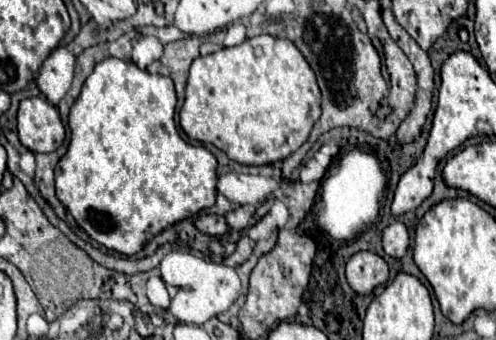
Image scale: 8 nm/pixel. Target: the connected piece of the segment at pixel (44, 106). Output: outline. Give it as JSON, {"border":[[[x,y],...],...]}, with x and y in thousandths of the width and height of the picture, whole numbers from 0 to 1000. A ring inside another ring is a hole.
{"border":[[[60,285],[36,321],[36,403],[65,450],[113,444],[133,403],[117,321],[85,285]]]}

